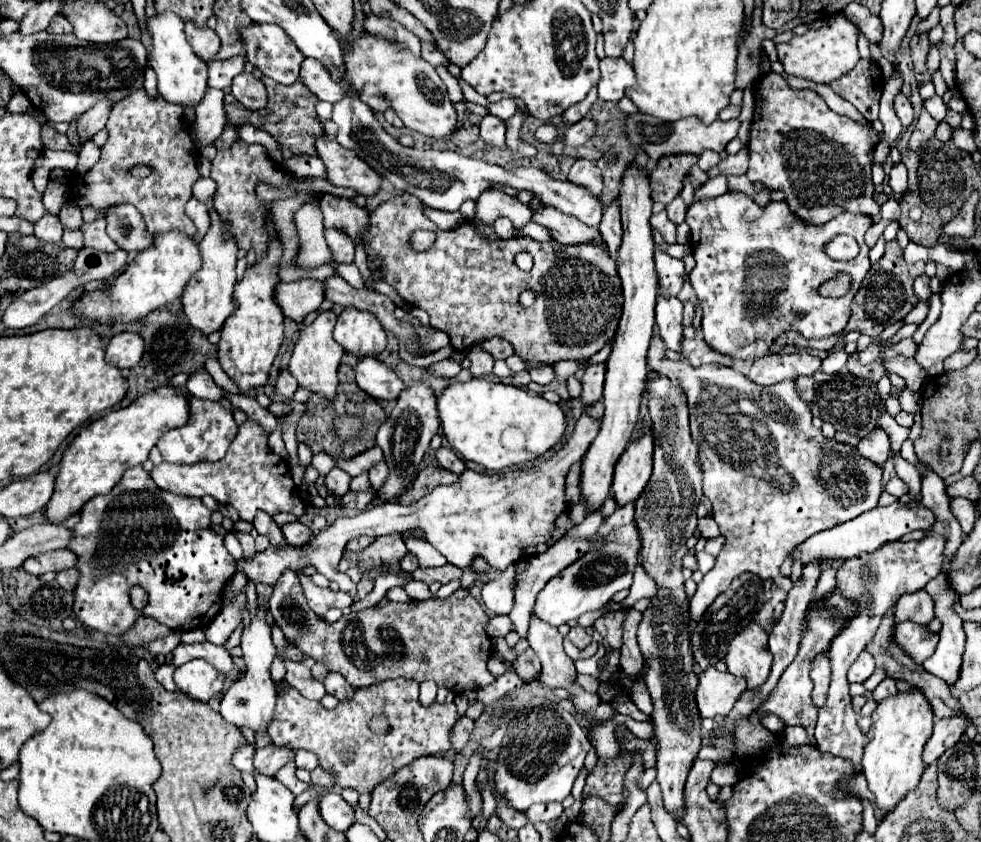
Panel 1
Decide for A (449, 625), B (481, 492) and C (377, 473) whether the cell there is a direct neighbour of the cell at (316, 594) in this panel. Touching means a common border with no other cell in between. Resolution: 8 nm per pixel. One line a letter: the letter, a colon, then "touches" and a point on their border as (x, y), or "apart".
A: touches (306, 598)
B: touches (347, 593)
C: apart

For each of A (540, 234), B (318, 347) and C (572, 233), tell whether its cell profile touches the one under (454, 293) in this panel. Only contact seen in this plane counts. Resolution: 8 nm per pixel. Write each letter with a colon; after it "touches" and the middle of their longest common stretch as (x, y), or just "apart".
A: touches (534, 238)
B: apart
C: touches (578, 244)

